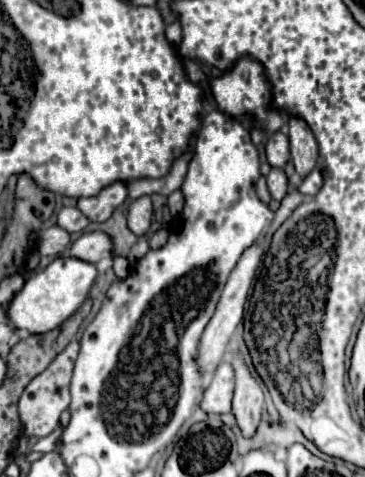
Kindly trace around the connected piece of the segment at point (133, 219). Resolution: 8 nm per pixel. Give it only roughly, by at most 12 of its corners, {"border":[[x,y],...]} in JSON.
{"border":[[150,197],[130,201],[128,229],[134,235],[150,235]]}

